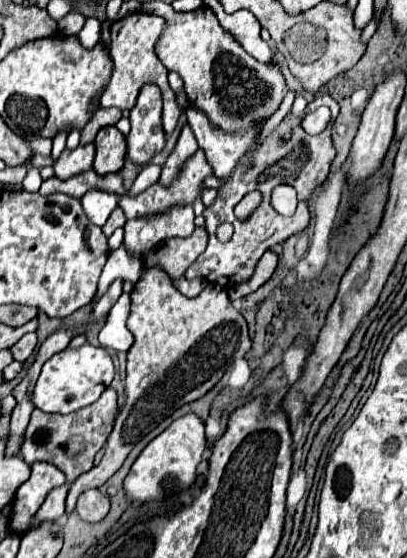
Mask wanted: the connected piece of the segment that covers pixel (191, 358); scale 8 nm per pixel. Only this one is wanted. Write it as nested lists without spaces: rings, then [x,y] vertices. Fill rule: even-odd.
[[[144,268],[142,280],[130,294],[132,304],[126,320],[128,330],[134,334],[134,344],[128,350],[126,359],[126,402],[116,416],[102,462],[90,472],[78,476],[78,480],[70,486],[66,514],[74,510],[82,492],[100,488],[114,472],[120,470],[136,440],[154,430],[168,416],[168,412],[172,414],[180,406],[202,398],[222,378],[226,364],[232,364],[236,356],[244,356],[250,350],[252,342],[246,320],[230,304],[222,286],[207,285],[205,293],[196,298],[186,298],[172,286],[170,276],[160,272],[160,268]]]

